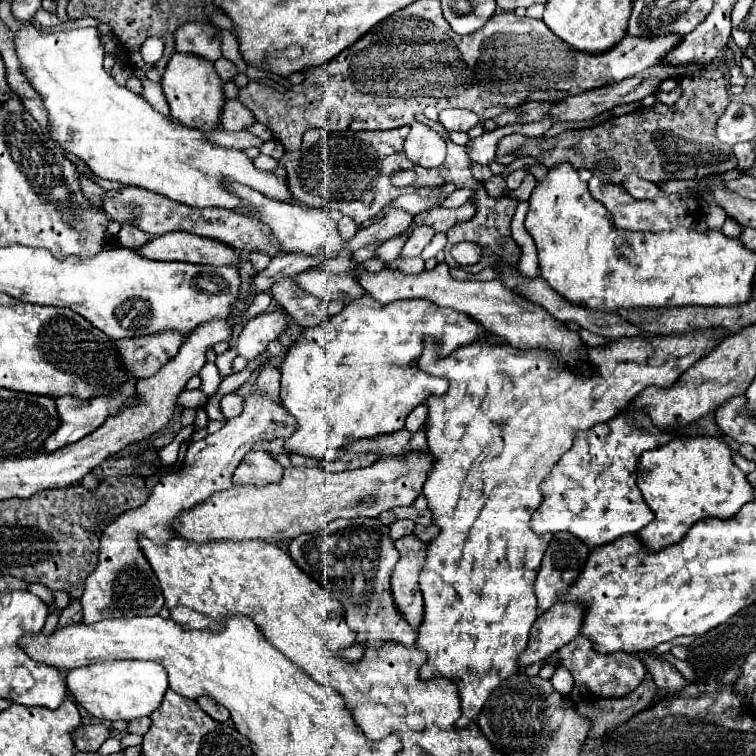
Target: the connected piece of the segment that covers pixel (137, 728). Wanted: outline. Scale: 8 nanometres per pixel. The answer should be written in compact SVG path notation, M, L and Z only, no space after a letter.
M139 717L139 719L133 719L127 727L127 733L137 733L137 735L145 735L147 729L151 725L151 719L149 717Z

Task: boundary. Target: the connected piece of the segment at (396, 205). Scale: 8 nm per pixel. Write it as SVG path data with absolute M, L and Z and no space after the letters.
M409 191L409 193L397 197L395 201L391 201L391 203L387 205L387 209L383 209L383 217L385 217L385 213L389 213L391 209L403 209L403 211L407 211L407 213L411 213L411 215L417 215L417 213L421 213L421 211L425 211L425 209L431 209L431 207L437 205L439 201L441 201L441 199L423 199L423 197L415 195L413 191Z

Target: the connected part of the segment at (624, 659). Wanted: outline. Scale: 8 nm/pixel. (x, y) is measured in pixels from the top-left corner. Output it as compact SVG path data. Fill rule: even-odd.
M583 635L575 637L571 643L567 643L557 653L559 653L561 665L571 671L575 685L595 683L595 685L599 685L597 695L601 695L601 697L621 697L621 695L635 691L647 673L645 665L641 663L639 657L635 657L631 653L607 653L607 655L595 653L595 649L591 649L591 641L587 641L587 637L583 637Z

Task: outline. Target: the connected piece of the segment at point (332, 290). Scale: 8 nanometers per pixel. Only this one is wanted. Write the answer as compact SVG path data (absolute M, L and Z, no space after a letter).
M309 269L295 277L299 287L323 301L351 303L365 295L363 287L349 275L335 275L321 269Z

